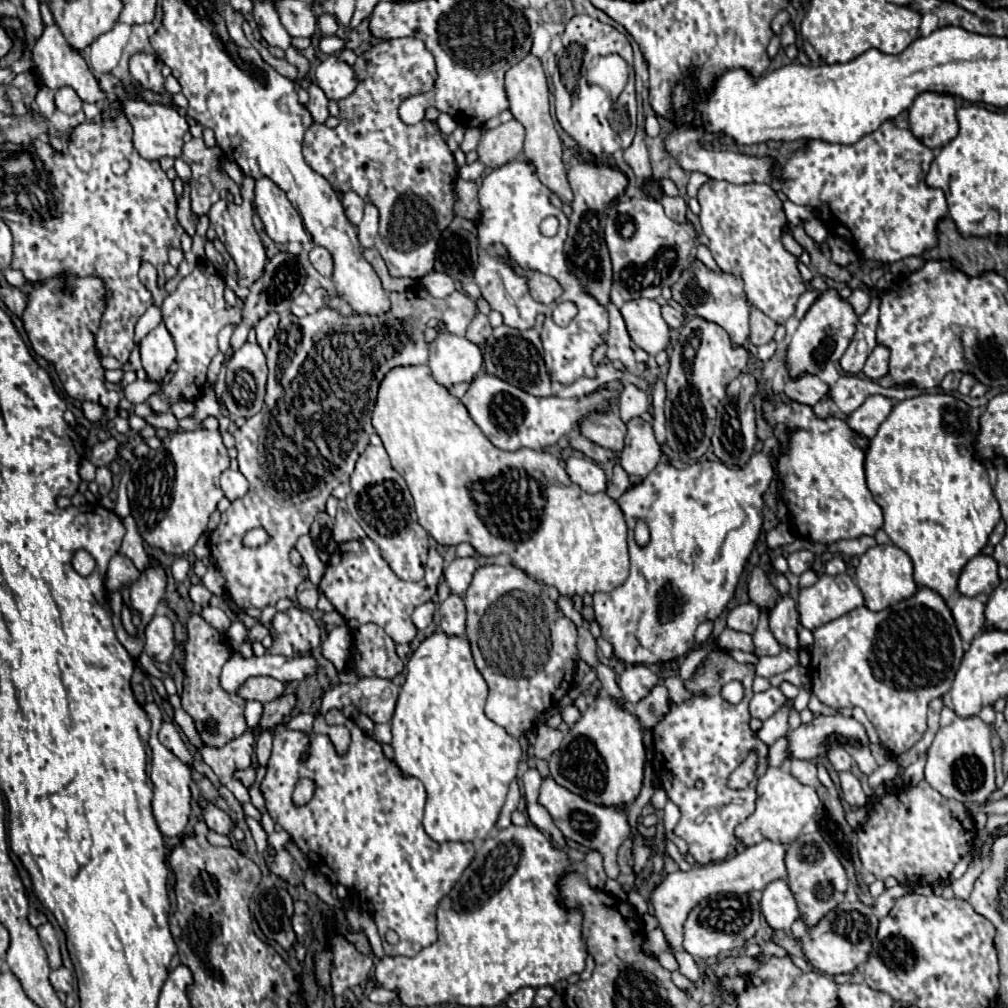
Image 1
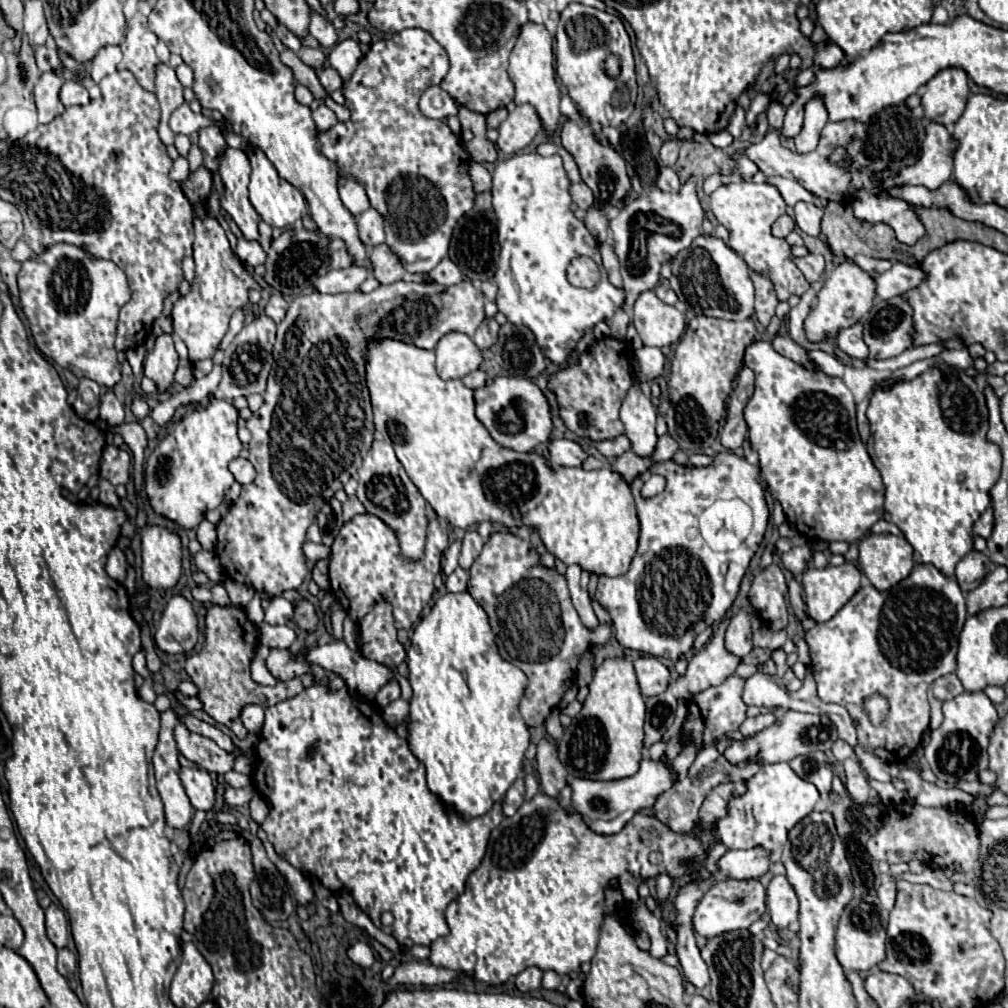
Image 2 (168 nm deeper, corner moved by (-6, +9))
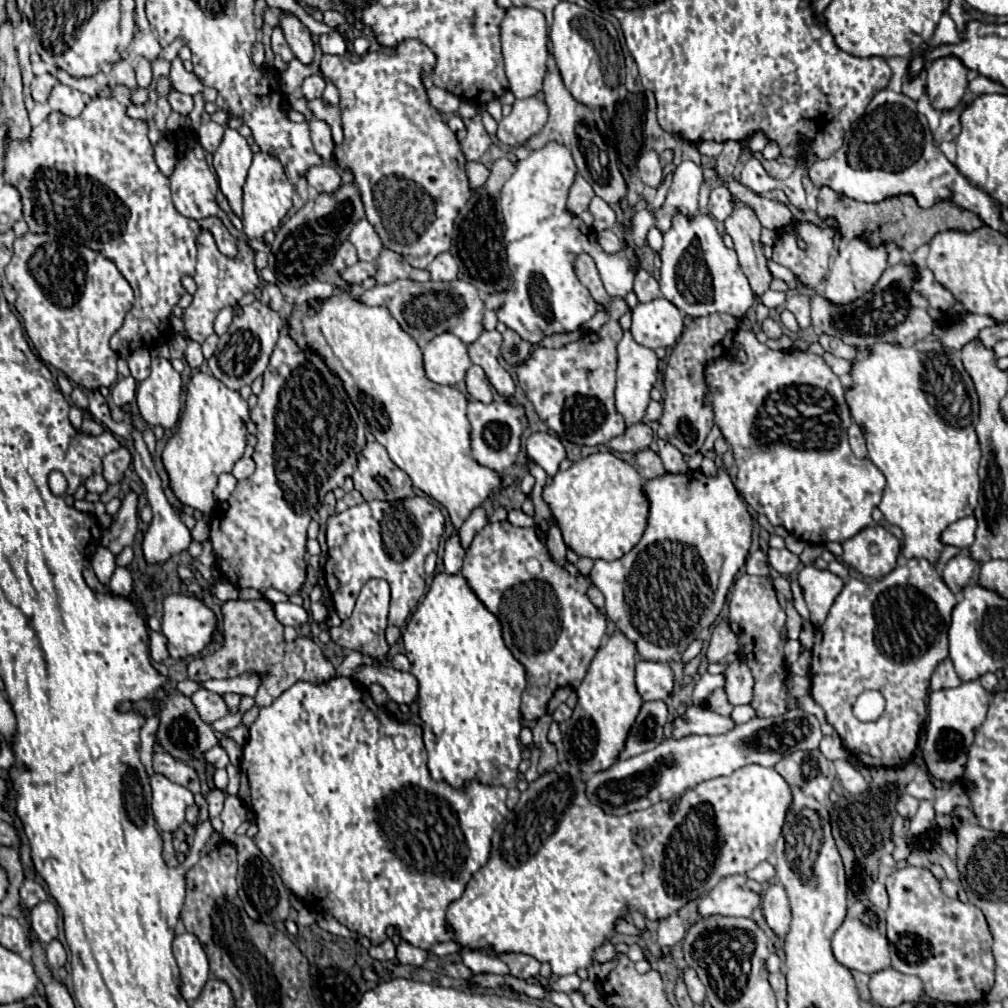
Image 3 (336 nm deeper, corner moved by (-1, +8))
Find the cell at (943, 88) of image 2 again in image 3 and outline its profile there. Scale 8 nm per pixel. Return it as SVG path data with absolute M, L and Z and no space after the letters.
M954 55L932 61L932 65L928 67L928 81L926 81L932 107L956 109L968 87L966 73L968 73L966 65Z

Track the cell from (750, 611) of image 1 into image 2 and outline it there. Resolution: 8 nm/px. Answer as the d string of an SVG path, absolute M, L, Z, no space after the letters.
M739 608L731 614L727 634L725 634L725 646L735 656L747 656L751 652L751 610Z

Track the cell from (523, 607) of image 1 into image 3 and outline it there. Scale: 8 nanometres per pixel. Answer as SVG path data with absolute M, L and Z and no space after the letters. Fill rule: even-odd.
M510 521L488 523L482 531L476 533L470 547L466 549L462 575L468 579L472 591L478 599L500 619L504 629L506 647L512 655L526 667L526 691L522 695L522 717L526 721L536 721L546 713L546 705L558 687L572 687L576 689L586 671L590 661L594 659L602 639L606 635L606 617L600 609L588 599L588 587L592 585L590 577L584 575L570 575L564 567L556 565L546 549L546 545L538 539L534 527L514 527ZM538 559L540 573L532 575L526 571L526 561Z

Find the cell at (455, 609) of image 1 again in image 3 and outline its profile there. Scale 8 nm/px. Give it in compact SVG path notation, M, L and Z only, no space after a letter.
M450 535L446 539L446 547L444 547L444 571L458 573L462 569L462 559L464 559L464 547L460 545L460 537L458 535Z

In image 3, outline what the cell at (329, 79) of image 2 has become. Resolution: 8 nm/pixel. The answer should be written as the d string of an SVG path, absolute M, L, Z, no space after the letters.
M310 75L310 77L306 77L304 83L302 83L302 87L300 87L302 89L302 97L306 101L316 99L316 97L322 97L324 85L326 85L326 81L324 81L322 75Z

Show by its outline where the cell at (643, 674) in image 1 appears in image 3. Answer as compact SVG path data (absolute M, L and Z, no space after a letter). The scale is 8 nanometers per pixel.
M638 661L636 687L644 701L666 701L674 689L674 673L668 663Z

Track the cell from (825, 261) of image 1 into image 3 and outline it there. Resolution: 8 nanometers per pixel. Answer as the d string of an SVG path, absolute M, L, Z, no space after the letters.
M820 187L816 211L822 219L836 217L838 225L840 225L840 233L844 237L852 239L852 237L860 235L860 237L872 237L878 243L894 241L900 249L904 249L908 253L914 253L924 243L930 243L930 239L938 231L944 231L944 229L972 231L972 229L978 229L980 225L984 225L978 215L958 207L950 199L942 199L936 205L932 205L930 209L922 209L912 195L896 195L896 197L884 199L880 203L858 203L854 199L848 199L846 195L832 191L830 187Z

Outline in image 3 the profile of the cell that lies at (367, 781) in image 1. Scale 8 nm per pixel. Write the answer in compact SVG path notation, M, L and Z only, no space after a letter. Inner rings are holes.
M334 677L326 683L306 683L298 681L290 689L286 689L272 705L262 707L256 721L250 727L250 737L242 749L242 761L240 761L240 789L238 797L254 811L256 815L256 825L258 833L254 835L256 847L266 855L266 859L272 863L276 873L282 871L282 881L284 885L298 895L306 905L312 907L312 897L314 897L314 907L318 907L338 919L338 923L346 925L350 931L364 935L370 939L372 945L380 945L386 941L386 929L390 925L400 927L400 937L408 941L414 947L420 949L430 949L436 943L450 941L454 937L452 929L448 927L446 921L446 909L456 897L462 897L466 883L470 877L488 863L490 859L490 849L492 849L492 835L496 827L502 823L504 815L508 813L506 809L506 787L500 785L484 785L478 781L466 781L462 787L452 787L446 781L434 781L430 771L428 771L428 755L426 747L422 743L422 727L414 723L402 723L396 721L394 717L386 715L384 707L378 707L370 693L362 689L352 677ZM396 737L404 737L404 745L396 745ZM410 843L420 843L418 845L418 863L410 851Z

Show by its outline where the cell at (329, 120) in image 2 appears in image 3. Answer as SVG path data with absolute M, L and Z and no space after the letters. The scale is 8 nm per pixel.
M310 119L310 133L312 133L312 143L316 153L324 159L324 163L332 163L332 153L334 153L334 141L330 135L330 127L320 121L320 119Z

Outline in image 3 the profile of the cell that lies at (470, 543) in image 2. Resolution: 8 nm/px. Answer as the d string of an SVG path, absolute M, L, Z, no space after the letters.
M476 507L470 517L464 521L464 525L460 527L460 539L462 539L462 547L468 549L468 545L472 543L474 535L488 523L488 515L484 511L484 507Z

